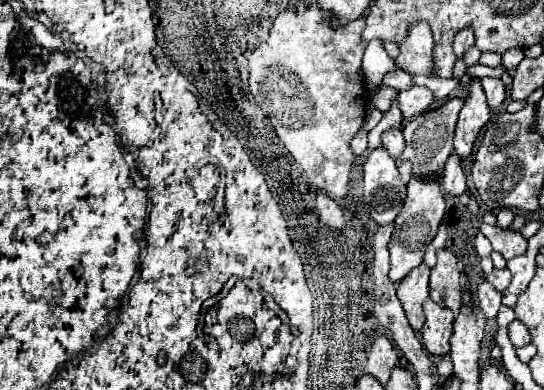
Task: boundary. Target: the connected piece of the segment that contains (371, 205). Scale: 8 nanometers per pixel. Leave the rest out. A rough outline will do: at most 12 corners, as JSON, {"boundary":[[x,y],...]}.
{"boundary":[[386,148],[364,164],[364,202],[374,222],[392,224],[406,184]]}

